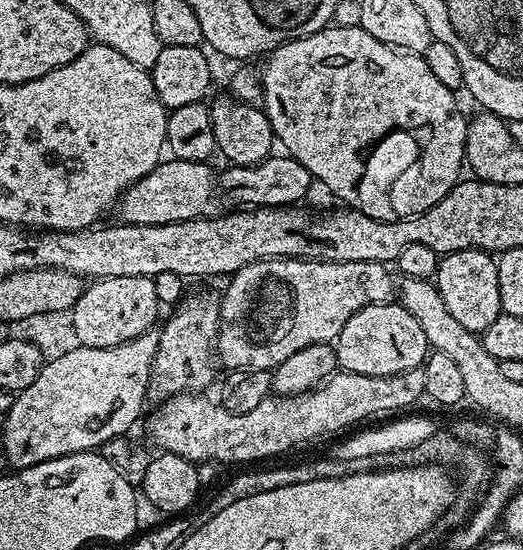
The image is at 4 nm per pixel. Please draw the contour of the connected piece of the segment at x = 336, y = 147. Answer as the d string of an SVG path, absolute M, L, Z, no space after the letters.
M327 26L321 32L316 34L308 34L299 40L289 40L286 44L282 44L273 52L265 57L266 69L262 68L261 85L264 90L264 111L266 117L270 120L270 125L274 131L277 143L284 147L285 155L296 158L296 162L300 162L300 166L304 166L310 171L311 177L315 181L318 180L331 192L334 196L339 196L343 205L349 206L352 202L358 202L358 196L362 198L362 213L368 218L376 218L377 220L392 220L392 210L390 204L384 202L384 196L378 198L378 194L384 194L384 188L388 190L388 184L382 186L382 190L356 190L356 182L358 176L362 172L362 148L368 144L368 134L380 134L384 132L384 124L376 122L376 118L384 118L384 116L420 116L420 118L446 118L450 114L452 104L460 104L459 97L455 95L451 88L444 86L444 82L436 79L432 70L428 70L428 62L425 55L415 54L412 52L404 52L399 49L388 46L384 42L380 42L376 38L372 38L372 34L368 34L363 28L339 28L337 26Z

